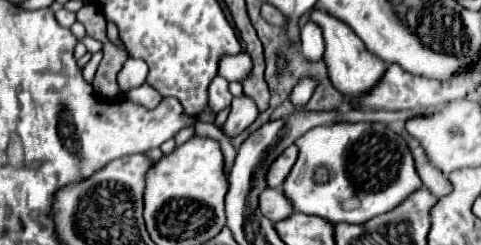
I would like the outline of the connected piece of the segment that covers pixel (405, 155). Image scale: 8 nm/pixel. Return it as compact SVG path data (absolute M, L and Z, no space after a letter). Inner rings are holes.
M364 121L364 123L322 125L322 127L310 129L306 135L302 135L296 141L296 145L300 149L300 155L298 155L298 161L292 167L288 179L284 181L282 191L284 191L284 195L288 195L288 199L292 199L296 211L300 211L304 215L318 215L332 223L342 223L342 221L366 223L368 219L372 219L376 215L384 215L384 213L392 211L392 207L398 207L400 203L404 203L404 199L408 195L414 195L418 189L424 187L424 183L416 171L414 155L408 147L408 139L384 123ZM322 171L328 173L326 183L316 181L318 173L322 173Z

